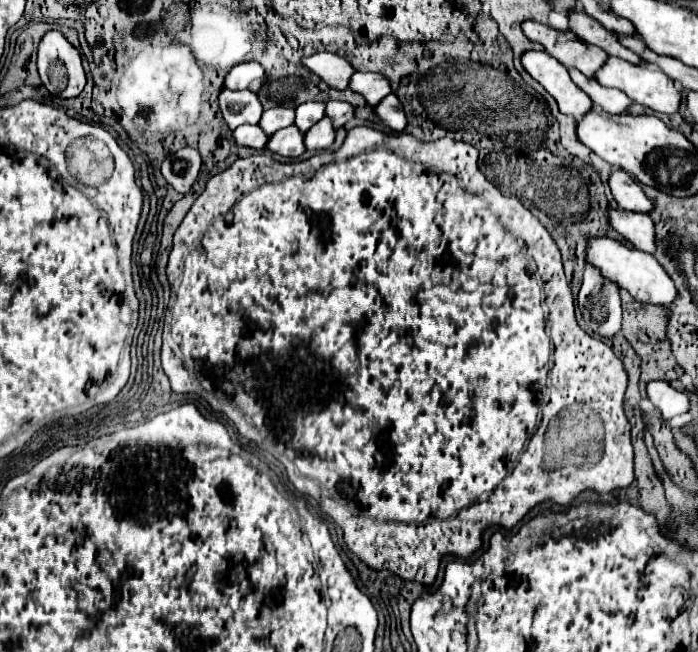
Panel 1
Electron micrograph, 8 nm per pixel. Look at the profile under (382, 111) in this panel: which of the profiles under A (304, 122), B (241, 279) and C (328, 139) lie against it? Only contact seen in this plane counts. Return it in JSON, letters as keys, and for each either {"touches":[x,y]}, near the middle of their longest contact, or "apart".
{"A":"apart","B":{"touches":[394,131]},"C":"apart"}

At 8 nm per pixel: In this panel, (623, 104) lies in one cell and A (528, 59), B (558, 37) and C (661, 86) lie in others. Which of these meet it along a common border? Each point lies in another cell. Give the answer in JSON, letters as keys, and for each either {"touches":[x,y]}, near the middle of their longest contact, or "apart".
{"A":{"touches":[580,87]},"B":{"touches":[582,72]},"C":{"touches":[615,88]}}

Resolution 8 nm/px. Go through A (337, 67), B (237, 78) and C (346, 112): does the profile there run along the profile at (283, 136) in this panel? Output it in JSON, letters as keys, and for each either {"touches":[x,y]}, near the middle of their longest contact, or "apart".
{"A":"apart","B":"apart","C":"apart"}

